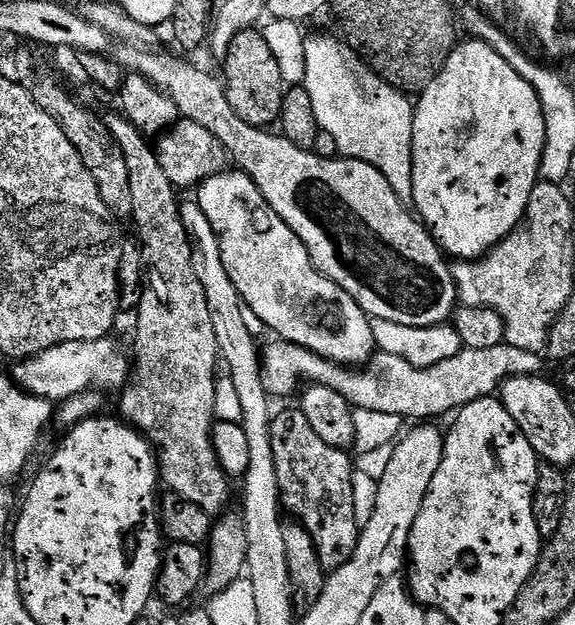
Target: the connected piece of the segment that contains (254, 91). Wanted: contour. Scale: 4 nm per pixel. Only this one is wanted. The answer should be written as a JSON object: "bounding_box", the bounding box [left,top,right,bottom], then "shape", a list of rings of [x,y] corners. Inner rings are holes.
{"bounding_box":[224,31,288,129],"shape":[[[249,31],[239,34],[236,44],[224,60],[226,77],[224,76],[224,93],[232,103],[232,107],[244,119],[244,123],[252,123],[257,129],[264,129],[274,124],[282,116],[282,104],[285,101],[288,84],[281,75],[280,63],[276,55],[269,50],[263,34]]]}

